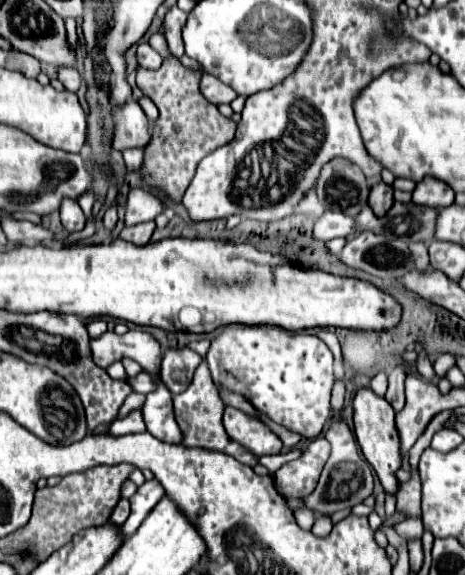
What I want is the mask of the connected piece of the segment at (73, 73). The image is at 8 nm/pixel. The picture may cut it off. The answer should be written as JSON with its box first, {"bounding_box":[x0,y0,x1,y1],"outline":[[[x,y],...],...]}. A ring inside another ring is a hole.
{"bounding_box":[58,69,82,93],"outline":[[[58,69],[58,79],[72,93],[76,93],[80,89],[80,85],[82,85],[82,77],[80,77],[80,73],[76,69]]]}

